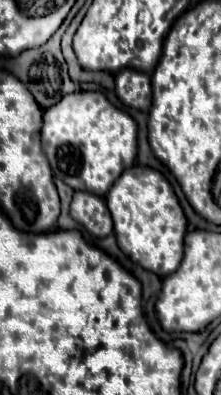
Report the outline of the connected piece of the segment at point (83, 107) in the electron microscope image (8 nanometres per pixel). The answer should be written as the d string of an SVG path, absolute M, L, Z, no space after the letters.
M73 92L43 114L41 142L55 178L63 180L73 190L103 198L111 184L135 164L137 124L101 92Z

